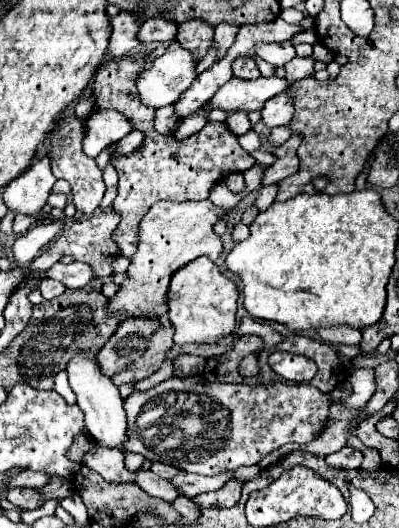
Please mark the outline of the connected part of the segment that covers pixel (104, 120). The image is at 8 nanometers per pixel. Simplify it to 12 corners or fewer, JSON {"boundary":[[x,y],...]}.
{"boundary":[[114,109],[88,119],[84,153],[96,157],[132,129],[130,117]]}

